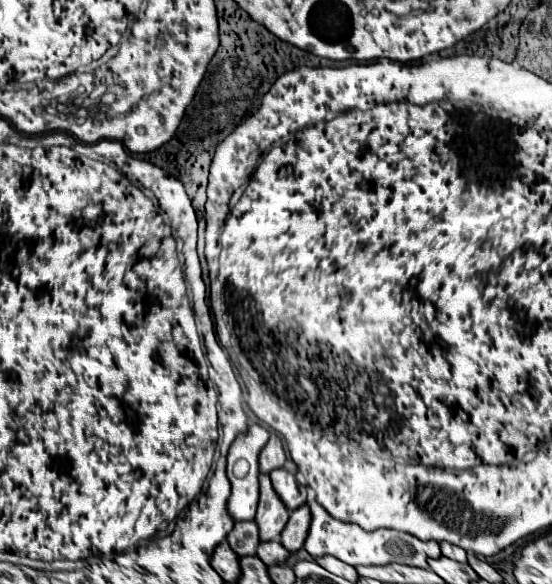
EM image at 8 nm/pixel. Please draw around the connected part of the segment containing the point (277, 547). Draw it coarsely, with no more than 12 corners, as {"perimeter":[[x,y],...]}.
{"perimeter":[[280,541],[258,545],[256,555],[270,565],[286,563],[290,551]]}

